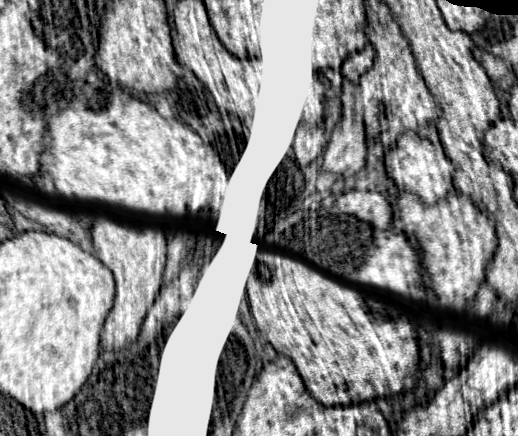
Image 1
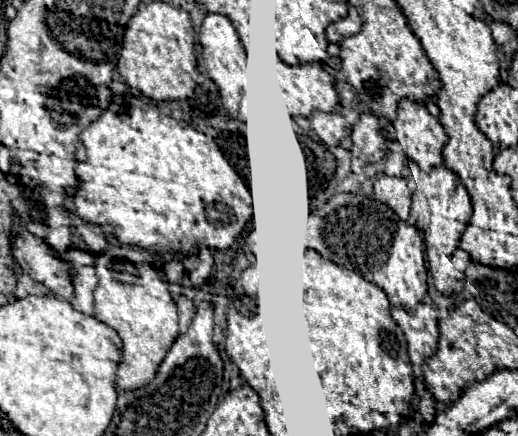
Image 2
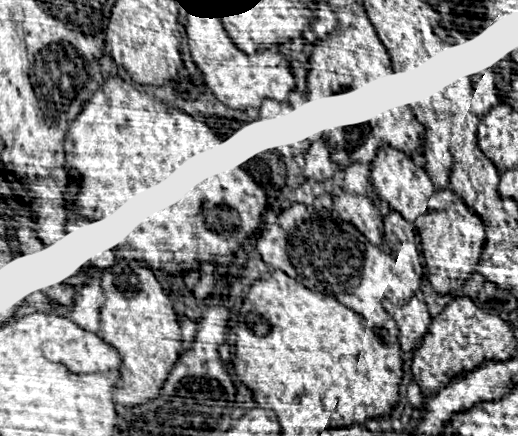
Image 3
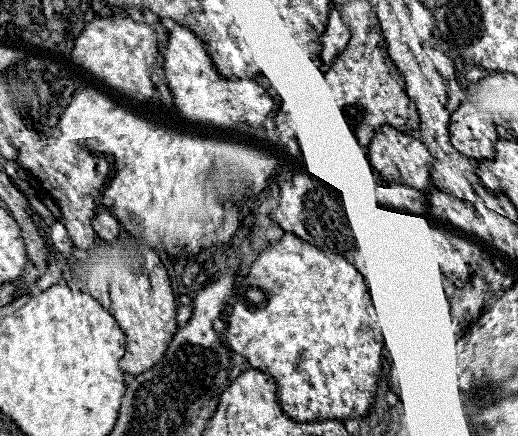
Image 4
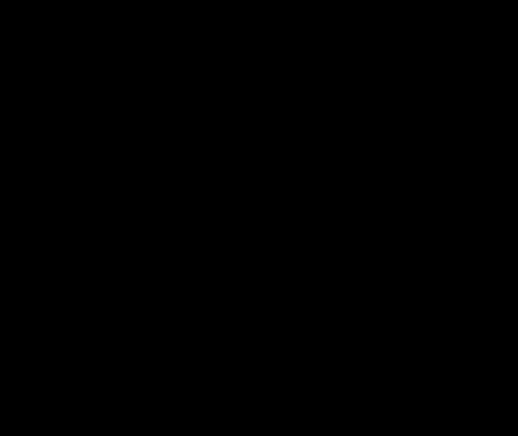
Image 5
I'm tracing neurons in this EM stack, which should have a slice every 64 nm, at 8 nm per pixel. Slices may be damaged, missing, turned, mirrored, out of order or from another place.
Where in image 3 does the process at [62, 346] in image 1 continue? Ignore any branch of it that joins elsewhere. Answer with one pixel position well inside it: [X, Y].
[42, 384]

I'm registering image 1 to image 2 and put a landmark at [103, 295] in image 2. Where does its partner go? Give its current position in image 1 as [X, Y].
[100, 233]

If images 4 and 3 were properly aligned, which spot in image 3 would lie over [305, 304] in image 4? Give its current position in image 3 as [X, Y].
[300, 344]

